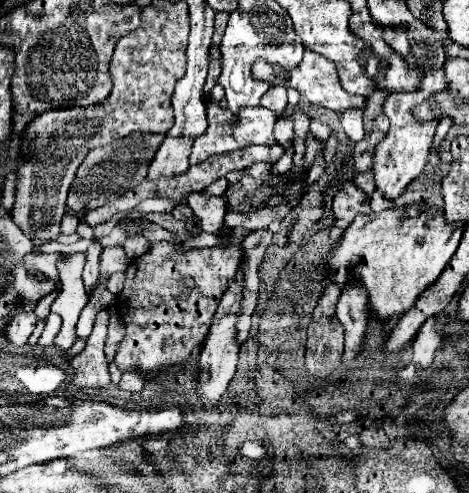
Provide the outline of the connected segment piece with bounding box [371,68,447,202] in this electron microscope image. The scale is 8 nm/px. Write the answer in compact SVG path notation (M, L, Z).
M443 68L429 70L427 76L421 80L421 86L417 92L393 92L385 100L385 116L389 116L391 128L385 140L375 146L373 166L371 166L375 190L379 190L385 200L391 200L391 202L397 200L405 192L405 188L423 172L437 124L415 124L415 120L411 120L411 108L415 108L419 100L427 100L427 96L443 90L445 86L447 86L447 80L443 80Z

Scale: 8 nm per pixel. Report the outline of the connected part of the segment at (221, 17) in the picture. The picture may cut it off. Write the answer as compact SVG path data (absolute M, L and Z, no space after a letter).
M217 12L217 16L215 16L215 36L213 36L213 44L215 44L215 46L221 44L221 38L223 38L225 26L227 26L227 20L229 20L229 14Z

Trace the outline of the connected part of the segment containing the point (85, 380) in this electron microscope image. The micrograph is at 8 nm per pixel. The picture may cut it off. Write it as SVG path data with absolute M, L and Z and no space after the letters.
M109 306L97 312L93 334L87 340L87 346L81 354L77 354L69 362L69 372L73 378L69 380L69 388L73 390L87 390L87 388L107 388L111 384L107 360L105 360L105 338L107 338L107 326L109 326Z

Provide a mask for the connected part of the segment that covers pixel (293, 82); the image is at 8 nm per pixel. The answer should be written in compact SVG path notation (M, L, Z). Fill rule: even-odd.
M305 52L299 68L295 68L295 72L283 80L283 86L295 88L311 104L329 108L337 114L343 114L351 108L361 112L365 110L367 98L347 94L337 76L335 64L315 52Z

